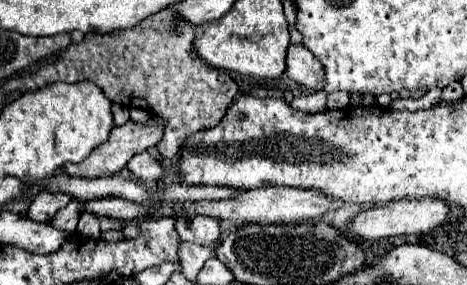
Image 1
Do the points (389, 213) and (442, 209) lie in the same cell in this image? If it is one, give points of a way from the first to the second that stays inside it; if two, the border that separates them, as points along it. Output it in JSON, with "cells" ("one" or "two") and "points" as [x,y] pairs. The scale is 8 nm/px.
{"cells":"one","points":[[416,219]]}

